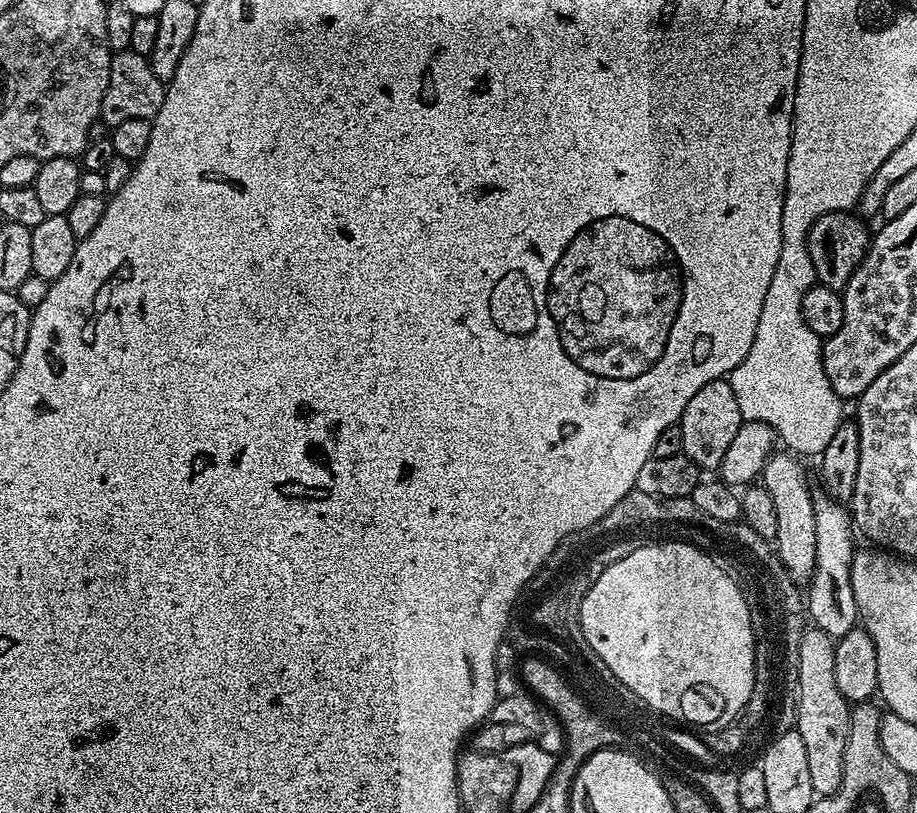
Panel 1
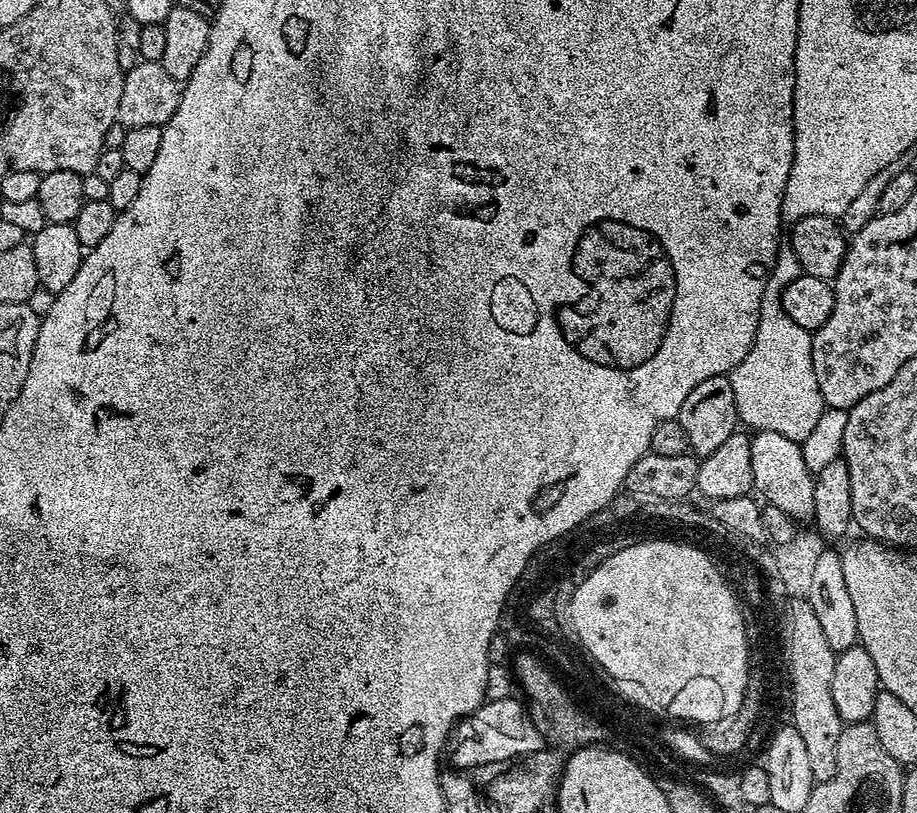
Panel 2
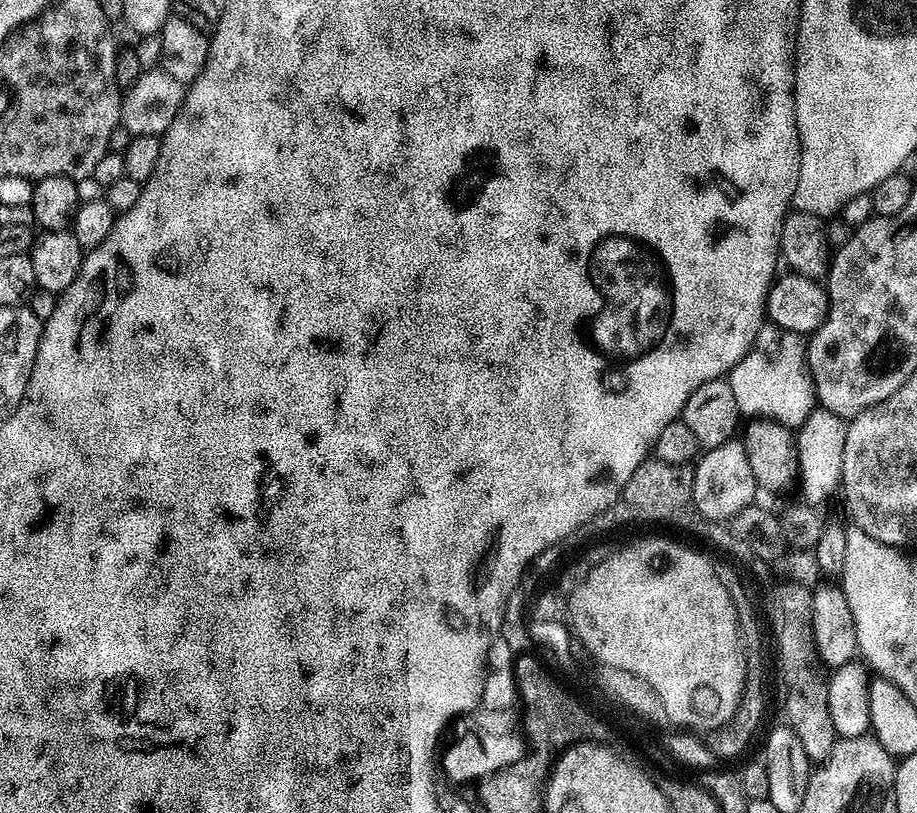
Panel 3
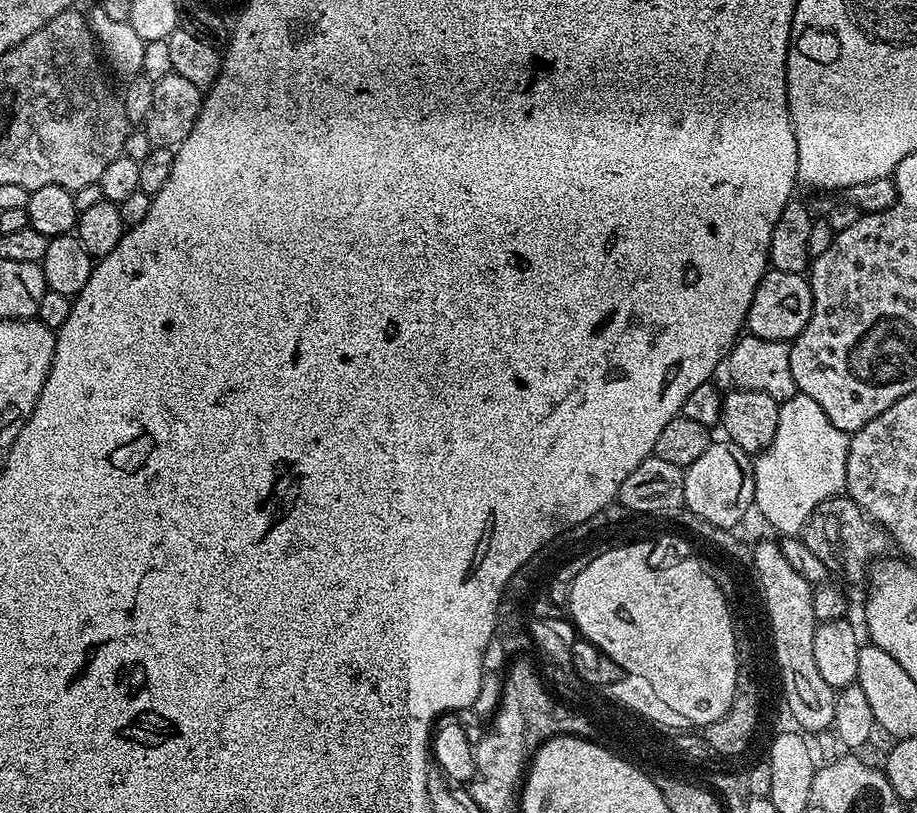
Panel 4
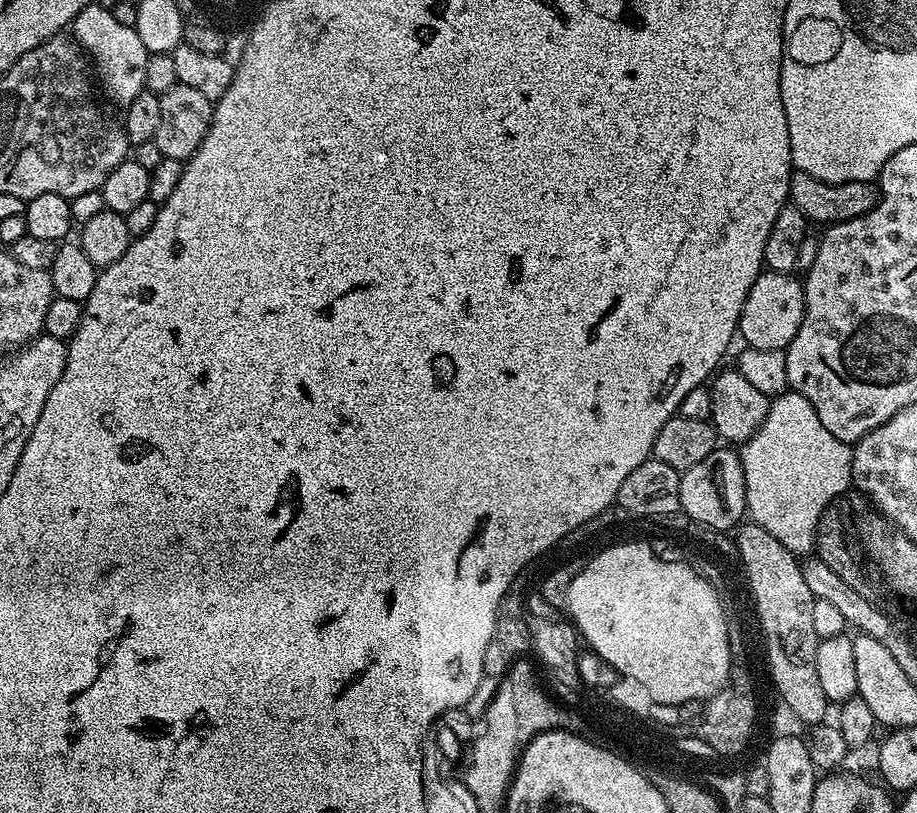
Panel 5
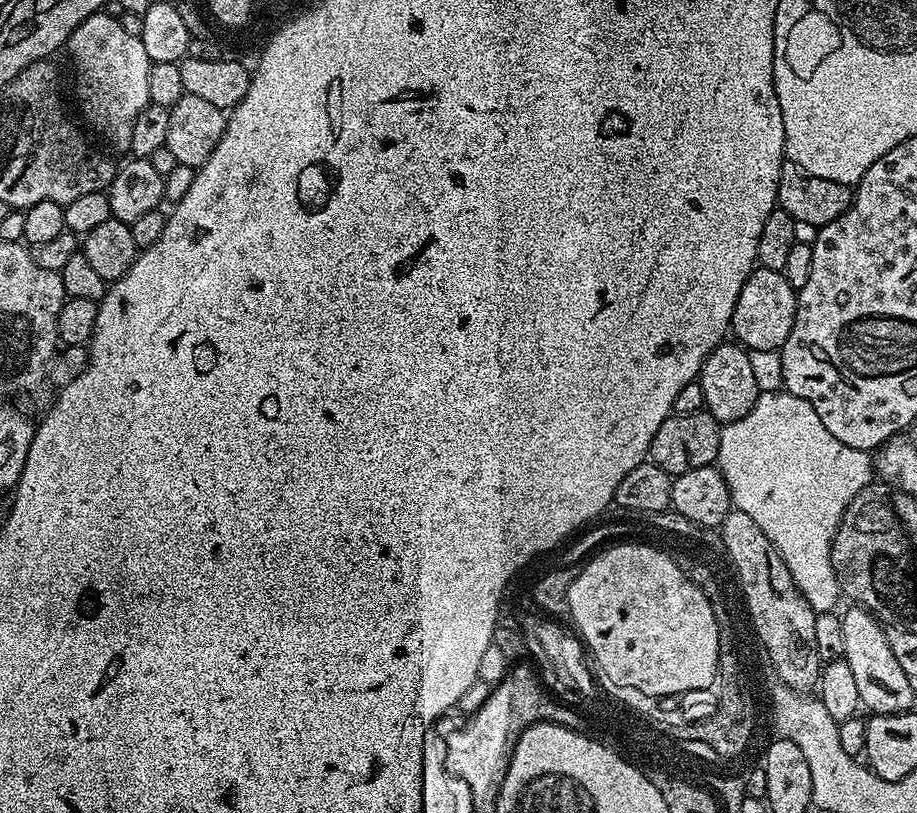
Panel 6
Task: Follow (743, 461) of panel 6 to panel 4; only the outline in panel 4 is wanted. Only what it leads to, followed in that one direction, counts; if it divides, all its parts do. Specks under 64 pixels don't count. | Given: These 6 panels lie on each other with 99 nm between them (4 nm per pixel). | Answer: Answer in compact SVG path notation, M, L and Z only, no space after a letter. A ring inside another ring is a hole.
M794 395L780 404L778 430L770 446L759 453L754 460L754 501L755 511L764 515L764 520L772 528L780 531L781 537L799 537L804 531L804 524L814 514L814 510L831 496L839 496L846 488L846 458L848 457L849 433L838 430L826 418L826 410L809 396Z

